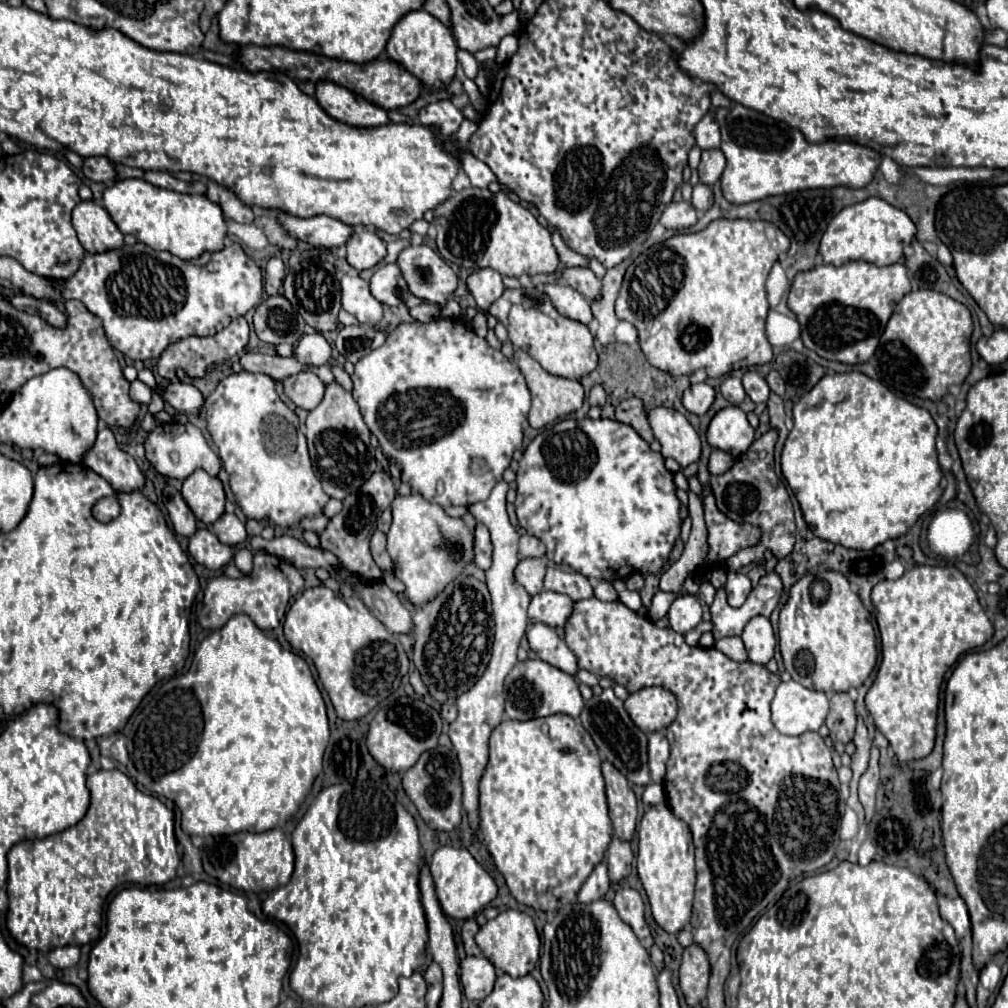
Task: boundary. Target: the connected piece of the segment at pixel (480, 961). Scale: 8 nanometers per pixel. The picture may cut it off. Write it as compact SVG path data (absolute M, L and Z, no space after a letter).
M467 956L459 962L463 972L463 994L467 1000L481 1002L489 996L495 982L495 968L485 956Z

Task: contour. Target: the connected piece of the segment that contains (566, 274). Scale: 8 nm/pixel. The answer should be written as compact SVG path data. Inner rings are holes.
M573 266L573 268L563 268L561 278L565 284L581 292L587 300L597 298L601 292L601 280L587 268L587 266Z

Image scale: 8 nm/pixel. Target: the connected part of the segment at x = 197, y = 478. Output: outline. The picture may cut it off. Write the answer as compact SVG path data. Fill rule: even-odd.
M201 468L185 478L181 494L195 518L203 524L213 524L225 512L225 490L221 480L209 476Z

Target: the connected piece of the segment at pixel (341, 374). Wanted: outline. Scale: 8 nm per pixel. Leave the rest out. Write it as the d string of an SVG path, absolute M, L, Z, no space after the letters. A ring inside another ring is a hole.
M331 366L331 370L333 370L333 374L335 374L335 380L337 380L347 392L351 392L351 390L353 390L353 382L351 382L349 374L347 374L343 368L339 368L339 366Z

